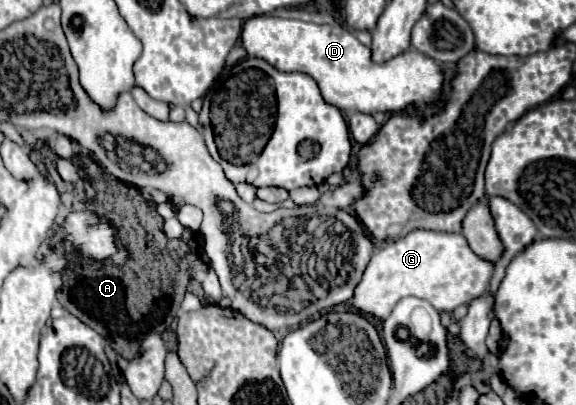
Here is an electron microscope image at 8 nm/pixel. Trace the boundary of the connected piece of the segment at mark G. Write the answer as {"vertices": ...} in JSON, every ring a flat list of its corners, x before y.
{"vertices":[[416,229,398,241,386,243,378,249,366,275,354,291,352,305,376,319,386,319,394,305,404,297,418,297,430,301,438,311,452,313,458,305,484,297,490,287,494,263,478,257,462,233,442,233]]}

